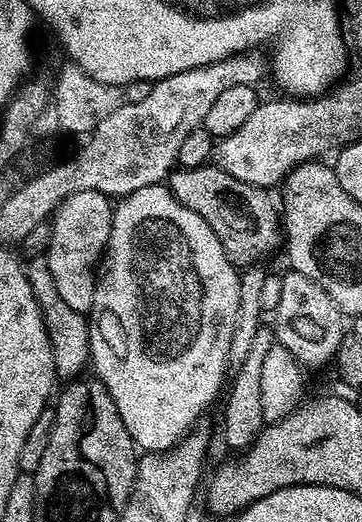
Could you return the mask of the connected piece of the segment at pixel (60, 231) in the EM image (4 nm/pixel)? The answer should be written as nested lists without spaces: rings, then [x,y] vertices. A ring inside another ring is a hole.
[[[87,190],[65,198],[50,219],[52,235],[46,251],[50,276],[54,276],[62,300],[79,314],[87,315],[94,304],[98,263],[103,259],[110,240],[113,209],[109,195]]]

